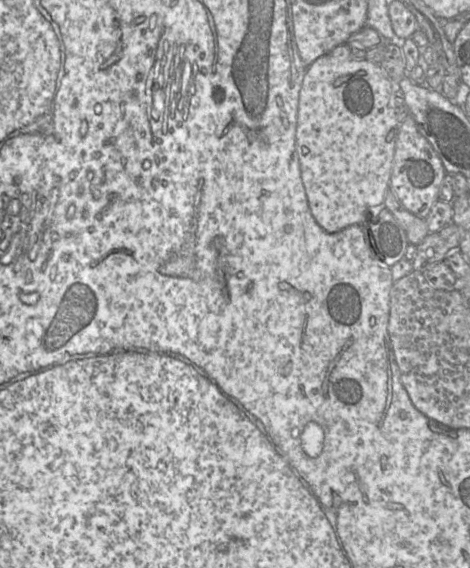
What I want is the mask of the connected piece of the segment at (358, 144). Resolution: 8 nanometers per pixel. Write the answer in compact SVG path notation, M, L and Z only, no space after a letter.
M348 44L335 47L332 51L319 57L307 67L299 94L298 118L295 133L296 150L301 181L311 216L324 232L337 233L350 224L358 224L361 228L361 223L370 215L370 210L377 209L377 206L381 206L384 203L385 195L388 189L390 189L390 174L395 154L397 131L400 125L396 118L396 108L398 107L394 106L393 100L393 93L399 89L398 82L392 81L379 64L375 64L368 59L354 58L350 53Z

